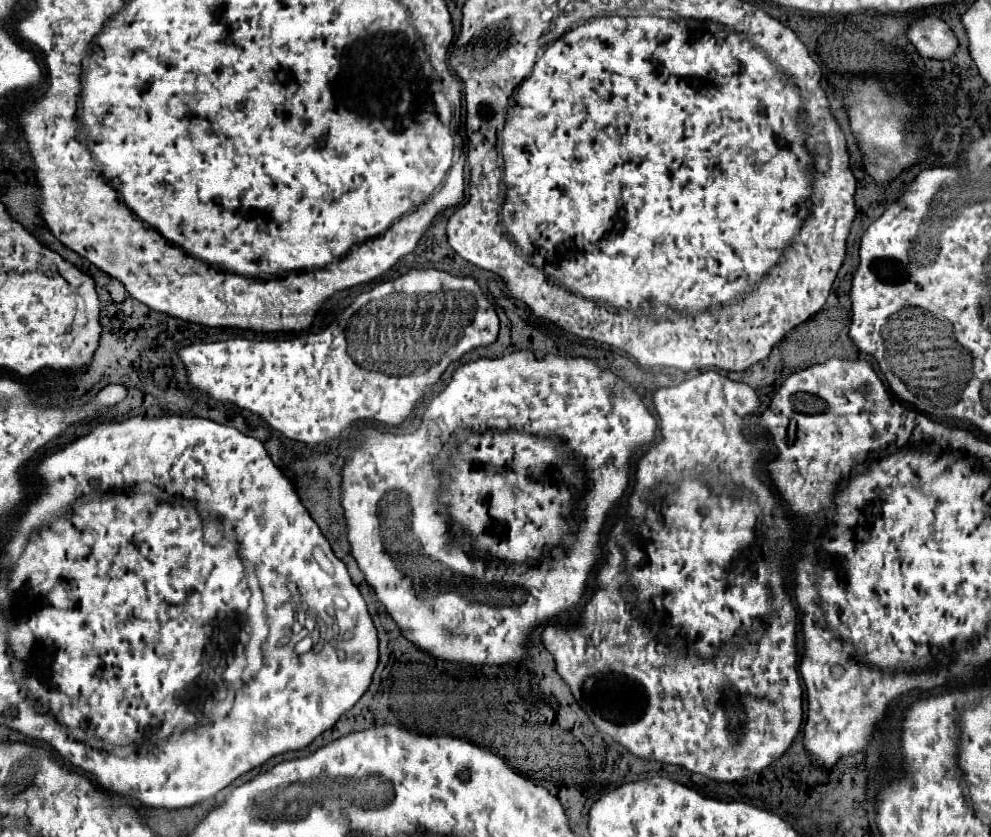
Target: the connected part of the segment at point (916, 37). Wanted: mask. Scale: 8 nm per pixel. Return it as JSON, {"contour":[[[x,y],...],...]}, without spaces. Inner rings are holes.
{"contour":[[[926,16],[910,26],[910,42],[916,46],[920,56],[934,60],[948,60],[958,50],[958,40],[950,26],[938,18]]]}

